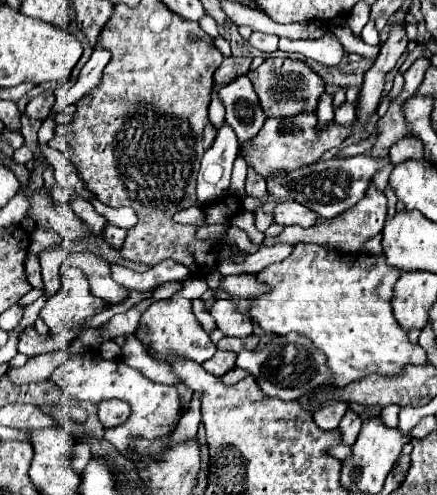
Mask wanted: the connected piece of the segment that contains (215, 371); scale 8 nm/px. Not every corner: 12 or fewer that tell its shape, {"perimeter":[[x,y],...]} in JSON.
{"perimeter":[[217,351],[203,369],[215,377],[235,365],[235,353]]}

